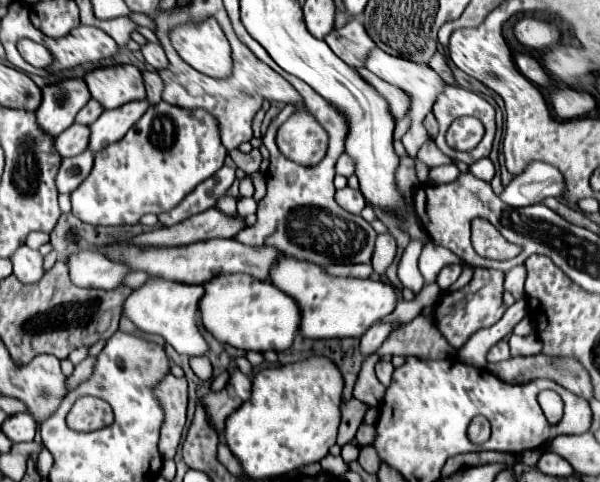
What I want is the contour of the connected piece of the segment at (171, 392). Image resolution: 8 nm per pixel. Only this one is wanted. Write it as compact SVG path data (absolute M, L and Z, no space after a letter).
M167 373L161 383L155 387L155 397L165 411L165 419L161 425L159 451L163 459L173 459L177 451L177 441L185 427L185 407L187 407L187 379L177 379Z

